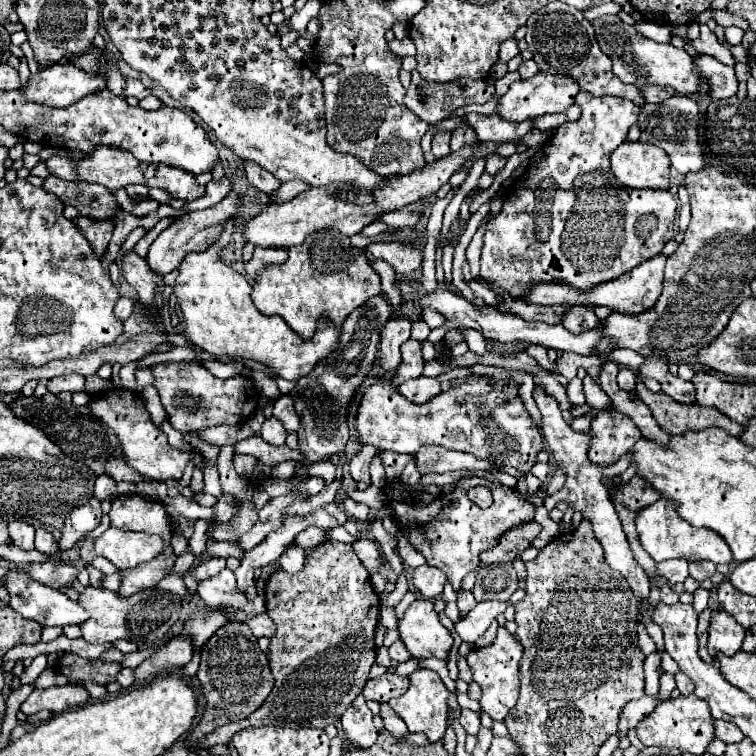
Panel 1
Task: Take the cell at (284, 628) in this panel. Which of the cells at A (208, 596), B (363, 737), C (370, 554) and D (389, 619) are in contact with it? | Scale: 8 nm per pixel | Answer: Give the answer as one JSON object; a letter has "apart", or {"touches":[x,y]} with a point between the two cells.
{"A":{"touches":[264,603]},"B":{"touches":[347,708]},"C":{"touches":[359,559]},"D":{"touches":[378,616]}}

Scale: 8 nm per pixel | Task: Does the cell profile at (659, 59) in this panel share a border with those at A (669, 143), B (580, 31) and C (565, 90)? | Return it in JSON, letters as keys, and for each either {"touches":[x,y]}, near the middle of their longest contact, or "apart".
{"A":{"touches":[685,94]},"B":{"touches":[611,60]},"C":"apart"}

